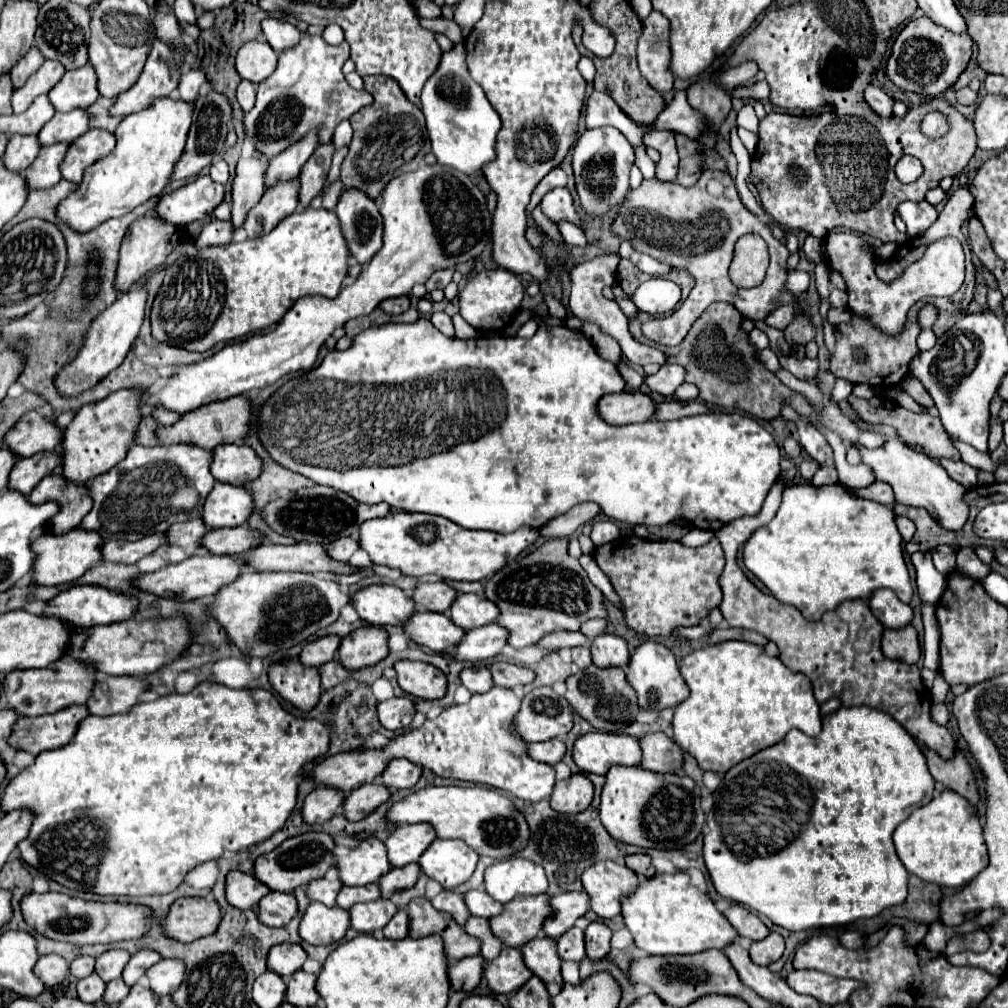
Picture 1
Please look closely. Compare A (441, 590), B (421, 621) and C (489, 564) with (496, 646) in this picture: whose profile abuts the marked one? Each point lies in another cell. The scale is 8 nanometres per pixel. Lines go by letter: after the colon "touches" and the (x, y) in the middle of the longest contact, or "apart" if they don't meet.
A: apart
B: touches (459, 643)
C: apart

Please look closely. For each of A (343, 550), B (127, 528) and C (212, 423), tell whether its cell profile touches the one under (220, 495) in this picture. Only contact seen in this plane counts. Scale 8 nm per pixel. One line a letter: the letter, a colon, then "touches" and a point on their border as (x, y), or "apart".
A: apart
B: touches (205, 499)
C: apart

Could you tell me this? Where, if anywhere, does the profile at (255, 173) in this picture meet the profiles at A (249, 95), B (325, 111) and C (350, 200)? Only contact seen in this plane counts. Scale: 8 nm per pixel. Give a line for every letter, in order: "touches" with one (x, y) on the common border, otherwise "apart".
A: apart
B: touches (261, 158)
C: apart

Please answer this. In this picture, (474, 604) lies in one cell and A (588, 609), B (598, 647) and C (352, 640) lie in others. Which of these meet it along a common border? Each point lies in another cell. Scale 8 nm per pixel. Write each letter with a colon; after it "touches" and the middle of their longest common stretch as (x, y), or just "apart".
A: touches (493, 603)
B: apart
C: apart

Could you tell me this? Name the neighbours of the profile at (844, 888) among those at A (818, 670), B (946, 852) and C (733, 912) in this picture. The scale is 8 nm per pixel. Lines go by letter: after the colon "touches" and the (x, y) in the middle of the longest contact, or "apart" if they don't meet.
A: touches (891, 717)
B: touches (897, 826)
C: touches (745, 906)

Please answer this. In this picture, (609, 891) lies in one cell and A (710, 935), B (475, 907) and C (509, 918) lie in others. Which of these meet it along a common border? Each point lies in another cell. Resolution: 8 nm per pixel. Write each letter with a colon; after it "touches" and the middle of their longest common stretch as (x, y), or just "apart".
A: touches (626, 896)
B: apart
C: apart

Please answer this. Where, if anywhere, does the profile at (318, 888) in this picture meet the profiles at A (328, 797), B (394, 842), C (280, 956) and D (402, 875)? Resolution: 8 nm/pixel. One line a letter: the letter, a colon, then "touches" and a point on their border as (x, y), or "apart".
A: apart
B: apart
C: apart
D: apart

